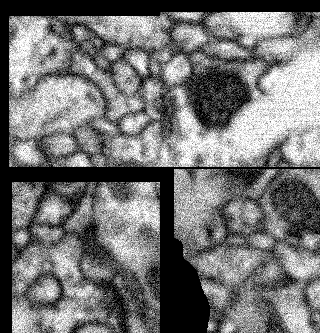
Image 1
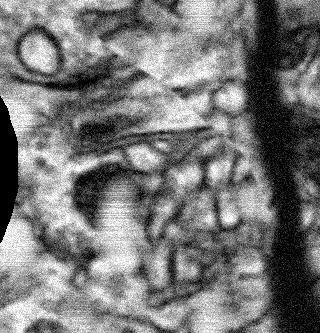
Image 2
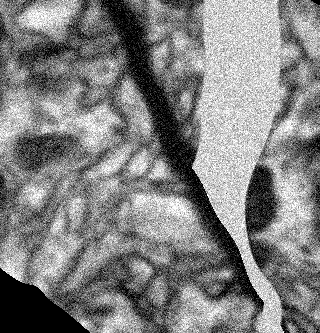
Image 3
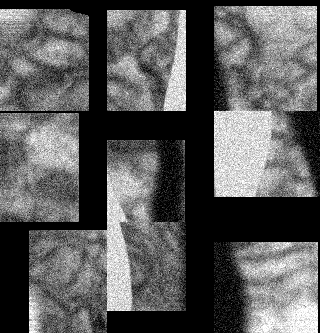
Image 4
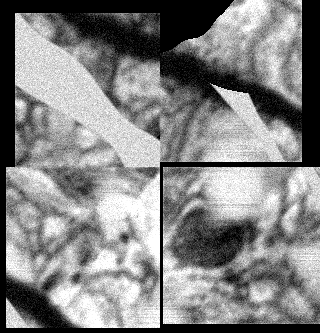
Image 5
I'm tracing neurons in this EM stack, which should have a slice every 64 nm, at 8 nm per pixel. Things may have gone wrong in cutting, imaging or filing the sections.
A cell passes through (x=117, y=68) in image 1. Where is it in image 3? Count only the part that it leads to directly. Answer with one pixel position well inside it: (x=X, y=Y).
(x=95, y=26)

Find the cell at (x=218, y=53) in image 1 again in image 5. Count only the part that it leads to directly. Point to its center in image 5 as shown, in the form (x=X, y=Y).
(x=288, y=222)

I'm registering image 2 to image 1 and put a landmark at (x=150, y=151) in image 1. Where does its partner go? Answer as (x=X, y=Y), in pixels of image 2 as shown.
(x=245, y=283)

